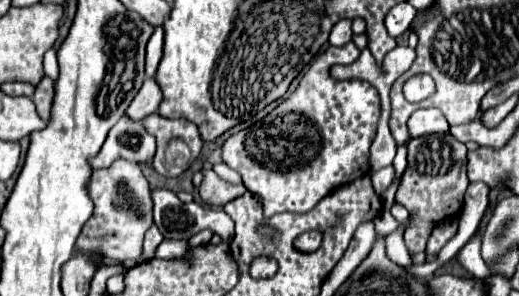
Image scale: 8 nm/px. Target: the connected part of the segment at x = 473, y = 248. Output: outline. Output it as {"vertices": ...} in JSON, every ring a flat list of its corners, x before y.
{"vertices":[[492,190,490,208,486,210,486,214,484,214,484,218,482,218,480,234,474,236,474,238,460,250,460,254,458,254,458,262,460,262,474,278,480,278,480,280,492,276,492,272,488,270,488,266,482,262,482,256,480,256,480,238,482,238,482,230,484,230,484,226,486,226,486,222,488,222,488,216,490,216,490,212,492,212,492,208,494,208,494,202,496,202,498,194,500,194,500,190]]}

